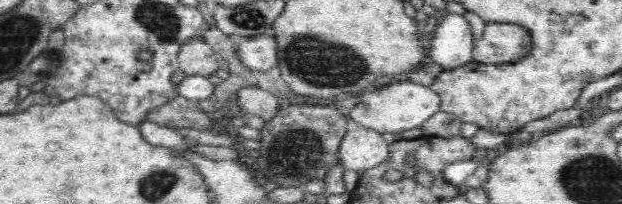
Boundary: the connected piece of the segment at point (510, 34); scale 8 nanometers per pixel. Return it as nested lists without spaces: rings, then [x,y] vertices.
[[[512,22],[485,23],[482,38],[475,42],[471,58],[476,63],[520,61],[532,50],[529,31]]]

